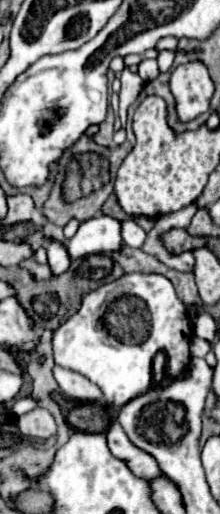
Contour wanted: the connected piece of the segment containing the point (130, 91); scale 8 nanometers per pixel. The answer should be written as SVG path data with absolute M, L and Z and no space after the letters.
M128 67L122 71L120 81L122 81L122 89L120 89L120 111L118 111L118 115L120 115L122 125L124 125L126 123L126 109L138 99L140 91L144 87L144 81L140 79L138 73L132 73Z

